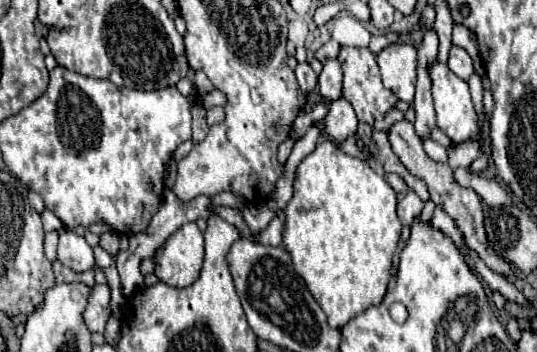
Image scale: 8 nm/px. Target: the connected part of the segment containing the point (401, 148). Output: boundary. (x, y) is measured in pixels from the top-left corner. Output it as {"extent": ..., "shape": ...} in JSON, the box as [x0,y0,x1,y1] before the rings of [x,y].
{"extent":[387,119,515,275],"shape":[[[403,119],[403,121],[393,123],[393,125],[389,127],[387,135],[389,135],[389,143],[391,143],[391,147],[393,147],[393,153],[395,153],[395,155],[401,159],[401,163],[411,171],[411,175],[415,175],[415,177],[419,177],[419,179],[423,179],[423,181],[427,183],[427,189],[429,189],[429,193],[431,193],[433,203],[435,203],[435,205],[443,205],[445,211],[451,215],[451,219],[457,221],[459,231],[461,231],[461,233],[465,235],[465,239],[467,239],[467,245],[477,251],[477,255],[487,263],[489,269],[493,269],[493,271],[499,273],[499,275],[511,275],[511,273],[515,271],[513,265],[511,265],[509,261],[503,261],[503,257],[499,257],[499,255],[491,249],[491,245],[489,245],[489,241],[487,241],[487,233],[485,233],[485,225],[483,225],[485,215],[483,215],[483,209],[481,209],[481,199],[479,199],[479,195],[477,195],[473,189],[459,187],[459,185],[455,183],[455,179],[453,179],[453,169],[451,169],[447,163],[437,163],[437,161],[433,161],[433,159],[427,157],[427,153],[423,151],[421,139],[417,137],[417,133],[415,133],[415,129],[413,129],[413,125],[411,125],[409,121]]]}

